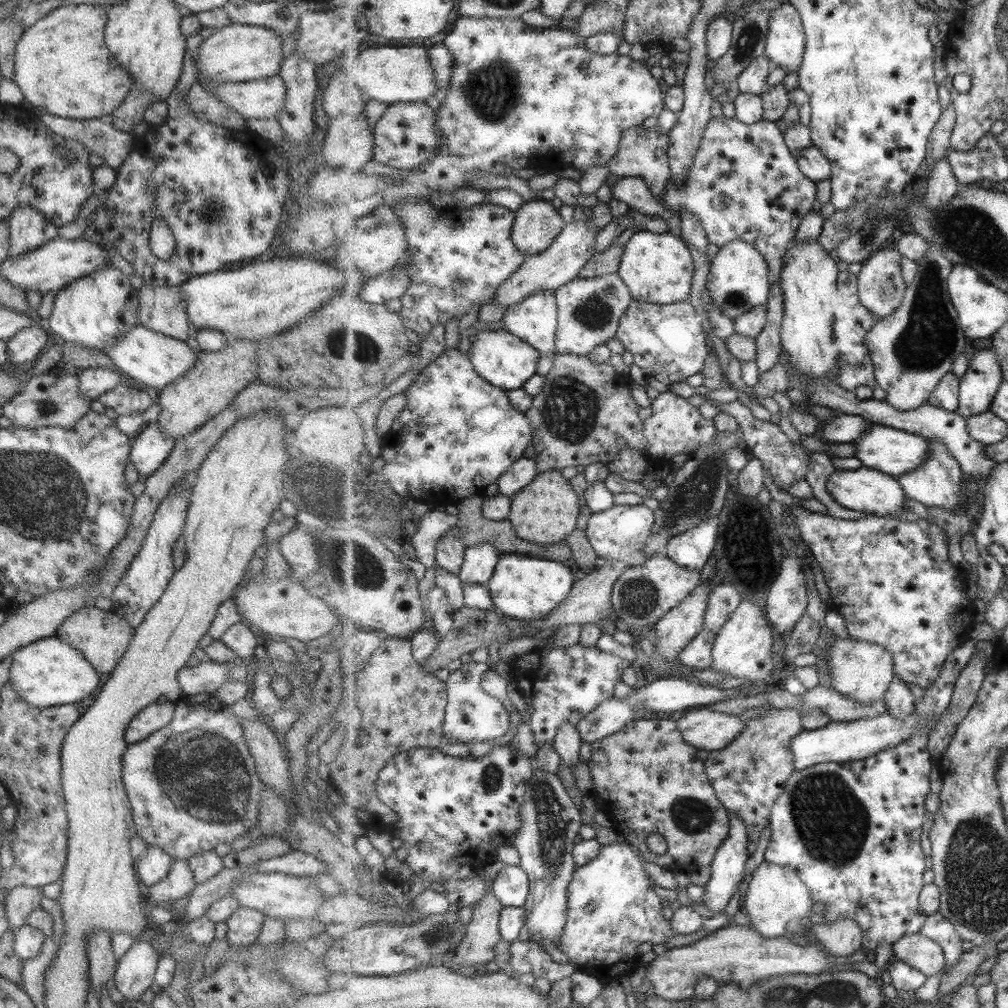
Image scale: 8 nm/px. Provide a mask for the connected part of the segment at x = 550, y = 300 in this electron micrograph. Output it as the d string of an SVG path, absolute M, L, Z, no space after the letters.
M541 290L508 307L501 320L507 332L546 355L556 350L558 311L556 292Z

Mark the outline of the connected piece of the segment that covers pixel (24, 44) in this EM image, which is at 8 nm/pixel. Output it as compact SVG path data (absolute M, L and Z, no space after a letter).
M63 4L22 31L14 53L13 81L35 111L74 120L106 119L133 87L105 47L108 6Z

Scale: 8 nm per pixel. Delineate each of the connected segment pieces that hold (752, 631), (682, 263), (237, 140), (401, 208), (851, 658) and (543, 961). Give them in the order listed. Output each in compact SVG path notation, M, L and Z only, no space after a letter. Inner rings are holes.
M745 600L732 614L721 632L717 634L717 642L713 645L712 671L730 675L737 682L750 680L763 682L773 676L773 636L776 634L768 618L763 618L763 609L753 600Z
M636 231L629 239L623 255L619 276L628 284L632 297L651 304L673 304L687 301L693 288L695 260L679 235Z
M170 94L170 96L164 100L166 105L167 117L166 121L159 126L155 146L151 146L151 159L149 158L149 150L147 152L136 152L131 151L127 158L123 160L121 166L116 169L116 180L113 186L107 190L107 195L101 199L101 203L95 208L95 215L93 215L93 221L91 225L85 227L83 231L82 238L85 240L91 241L95 244L105 244L107 248L111 248L113 252L117 252L121 258L124 258L133 268L135 273L139 274L142 278L143 284L151 285L152 287L156 286L171 286L179 285L184 280L191 278L191 276L199 276L207 273L212 273L219 270L226 270L235 265L241 265L245 258L261 259L265 257L265 254L269 254L269 244L275 236L275 228L279 224L279 216L283 208L283 202L285 201L285 196L288 196L287 193L287 177L288 177L288 168L286 152L282 149L283 142L279 141L276 145L276 154L277 156L257 156L261 152L261 146L255 146L255 144L250 144L251 136L245 136L245 131L224 131L221 127L216 126L205 121L199 121L190 111L185 101L186 95L179 97L177 94ZM151 184L155 187L155 196L154 204L151 203L152 198L147 194L147 186ZM155 218L163 218L165 224L169 226L171 234L175 240L175 248L167 260L156 259L150 251L148 243L148 229L151 226L151 220Z
M406 200L402 204L397 204L394 211L405 222L409 250L411 250L411 254L407 254L409 259L404 263L401 262L403 264L401 268L407 270L407 274L411 276L411 282L413 282L407 293L400 298L402 309L399 313L404 317L407 327L419 337L424 335L426 338L437 324L444 326L451 319L460 320L471 305L479 304L480 308L483 304L491 303L492 297L497 295L497 291L501 290L505 281L512 277L513 273L519 272L519 267L528 258L513 242L512 230L516 223L516 212L507 207L483 203L469 207L465 210L467 214L463 211L463 218L467 216L467 222L463 220L463 226L461 226L459 218L443 216L431 201Z
M849 636L846 639L833 637L833 645L829 645L828 668L833 681L831 688L859 704L875 704L884 700L885 693L896 680L893 654L887 648L865 640L853 640Z
M515 940L511 945L510 967L518 974L531 974L535 978L547 978L550 982L563 980L575 974L573 963L559 964L543 950L543 946L532 940Z

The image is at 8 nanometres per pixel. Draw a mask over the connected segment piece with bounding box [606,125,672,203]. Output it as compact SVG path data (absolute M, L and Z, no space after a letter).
M645 126L629 128L621 139L621 148L618 155L613 157L606 168L622 178L637 176L648 184L655 199L663 203L668 183L672 180L672 168L669 165L669 144L672 144L670 134L662 134L657 127L647 130Z

